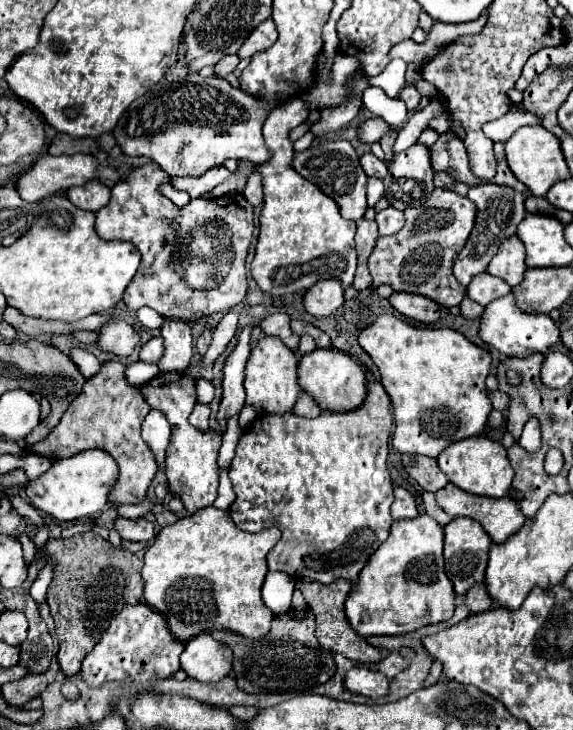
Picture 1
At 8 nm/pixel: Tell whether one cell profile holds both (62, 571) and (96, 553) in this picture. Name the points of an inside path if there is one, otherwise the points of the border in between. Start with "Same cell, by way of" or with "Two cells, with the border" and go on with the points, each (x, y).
Same cell, by way of (78, 560)

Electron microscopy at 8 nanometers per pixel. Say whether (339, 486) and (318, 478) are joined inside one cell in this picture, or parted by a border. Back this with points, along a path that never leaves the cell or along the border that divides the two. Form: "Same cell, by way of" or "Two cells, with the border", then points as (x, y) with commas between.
Same cell, by way of (333, 474)

